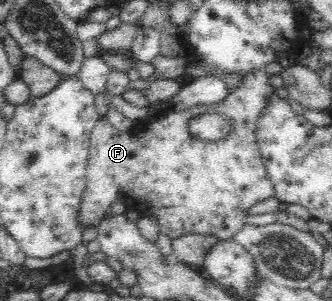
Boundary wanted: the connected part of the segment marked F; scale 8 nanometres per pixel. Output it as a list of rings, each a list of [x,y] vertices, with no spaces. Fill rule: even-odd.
[[[257,69],[257,71],[251,71],[247,73],[242,83],[235,89],[233,92],[229,93],[221,103],[213,105],[203,105],[197,104],[191,109],[185,109],[185,111],[167,111],[163,113],[161,117],[157,117],[155,123],[149,123],[149,121],[135,124],[133,131],[131,133],[119,133],[115,130],[109,129],[108,122],[105,119],[101,119],[94,128],[90,138],[90,147],[89,147],[89,159],[87,161],[86,167],[86,189],[83,195],[83,201],[78,209],[78,223],[85,228],[87,225],[97,226],[101,219],[107,219],[109,217],[109,207],[117,201],[117,199],[126,206],[126,211],[135,210],[142,217],[149,217],[154,220],[158,225],[158,233],[165,233],[173,240],[175,237],[181,237],[185,233],[201,233],[207,235],[214,235],[221,240],[232,239],[232,237],[245,225],[245,219],[249,217],[247,214],[247,209],[251,209],[253,205],[259,204],[262,201],[274,196],[273,184],[269,180],[269,176],[265,166],[263,165],[262,157],[259,153],[258,145],[256,144],[255,129],[257,129],[257,123],[261,119],[261,113],[265,113],[267,109],[267,101],[269,97],[275,94],[275,89],[269,84],[270,75],[264,71],[264,69]],[[205,113],[219,113],[220,115],[225,115],[232,122],[232,133],[225,139],[221,139],[217,142],[213,141],[203,141],[201,139],[193,138],[188,131],[188,122],[199,115],[204,115]]]

